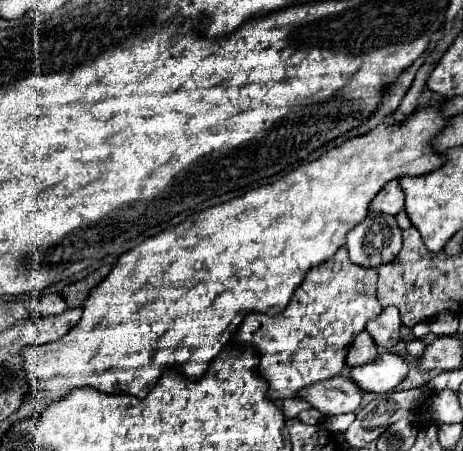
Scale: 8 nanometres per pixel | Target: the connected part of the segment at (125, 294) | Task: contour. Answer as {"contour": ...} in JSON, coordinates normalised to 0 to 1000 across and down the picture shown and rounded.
{"contour":[[[935,228],[931,237],[883,255],[862,277],[857,273],[832,273],[832,277],[810,282],[806,290],[797,290],[784,304],[749,308],[741,322],[711,330],[685,357],[659,361],[654,370],[646,370],[633,384],[616,388],[607,401],[555,415],[555,419],[529,428],[525,437],[512,437],[508,446],[490,446],[482,455],[464,455],[464,459],[451,459],[451,463],[443,463],[434,472],[421,472],[400,494],[391,494],[382,503],[365,503],[365,508],[356,508],[352,517],[343,517],[335,525],[320,525],[300,548],[266,561],[253,574],[253,588],[240,596],[240,605],[205,641],[197,641],[197,650],[192,650],[192,659],[188,659],[188,667],[179,676],[179,703],[166,716],[166,725],[158,725],[153,738],[145,738],[145,747],[132,747],[127,756],[97,761],[97,765],[58,765],[45,778],[45,796],[54,805],[54,827],[58,827],[58,845],[67,854],[67,867],[84,867],[93,876],[80,907],[71,911],[67,929],[89,925],[89,916],[106,898],[114,898],[119,889],[136,885],[145,871],[153,871],[158,863],[171,863],[171,858],[197,858],[197,863],[210,863],[218,871],[274,871],[274,876],[287,876],[287,880],[305,885],[305,880],[317,880],[317,871],[339,854],[339,845],[348,840],[348,831],[361,818],[378,818],[378,823],[395,827],[404,840],[425,840],[430,831],[438,831],[447,809],[477,783],[477,774],[512,738],[512,729],[516,729],[516,721],[521,721],[521,712],[529,707],[533,694],[598,698],[620,681],[620,672],[624,672],[624,663],[633,654],[633,641],[641,641],[650,632],[663,601],[672,592],[715,574],[745,543],[745,521],[754,517],[754,508],[762,508],[767,499],[775,499],[793,481],[793,455],[801,450],[801,437],[810,437],[810,428],[819,428],[819,419],[827,419],[832,406],[840,406],[844,397],[857,397],[857,392],[875,392],[875,388],[918,388],[918,384],[940,379],[948,366],[957,366],[952,344],[931,330],[931,308],[940,304],[940,295],[948,295],[948,286],[961,273],[965,273],[965,264],[957,264],[948,255],[948,233]]]}

